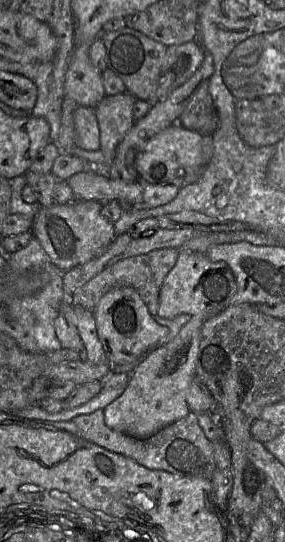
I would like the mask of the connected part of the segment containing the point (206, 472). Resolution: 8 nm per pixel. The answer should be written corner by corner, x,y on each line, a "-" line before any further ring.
104,411
79,415
72,419
81,437
111,452
135,460
140,465
154,470
163,470
184,477
212,478
215,470
214,448
194,412
161,429
148,439
137,439
109,428
105,423

